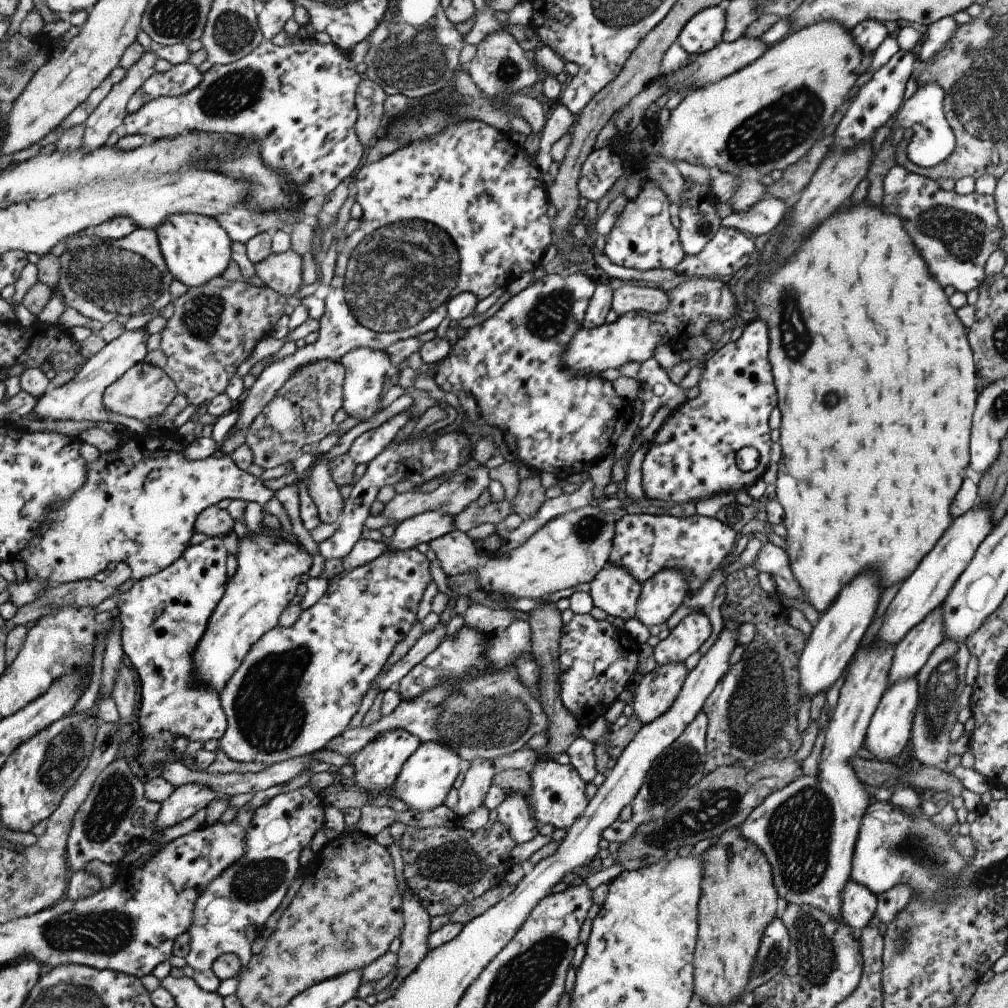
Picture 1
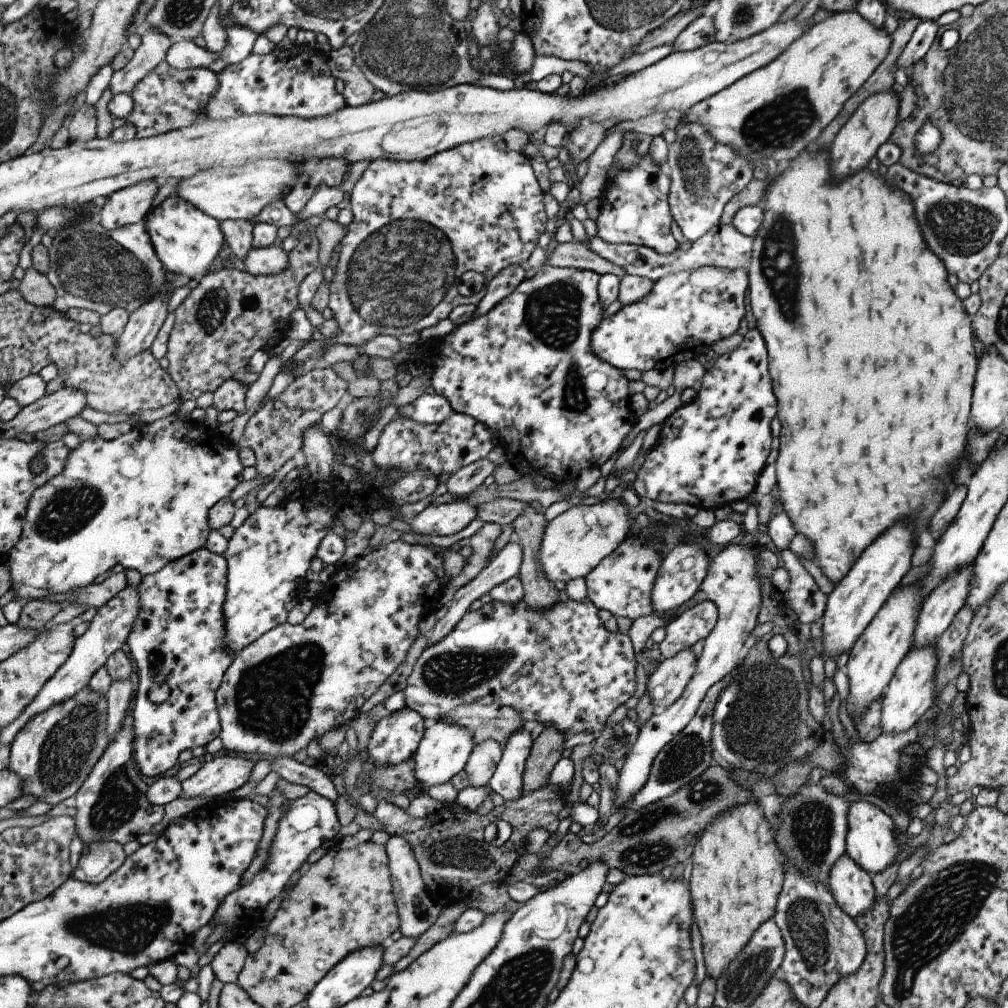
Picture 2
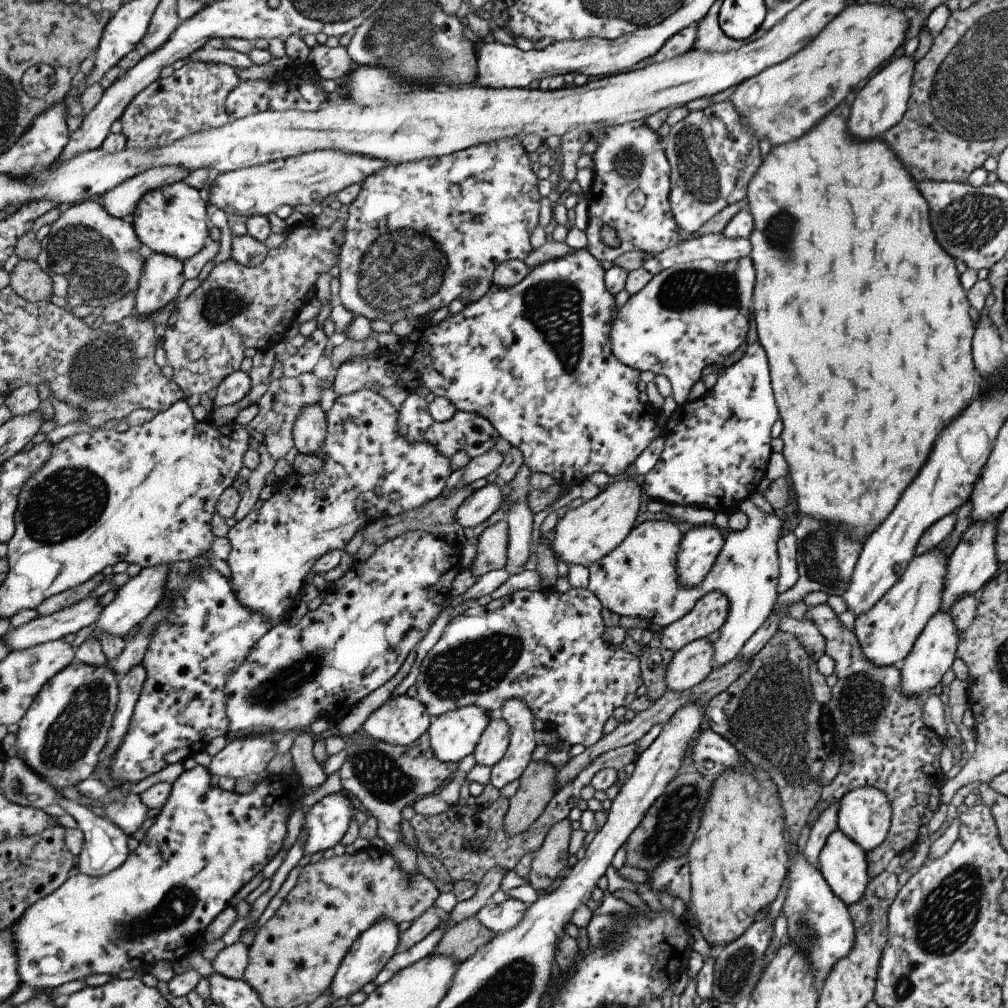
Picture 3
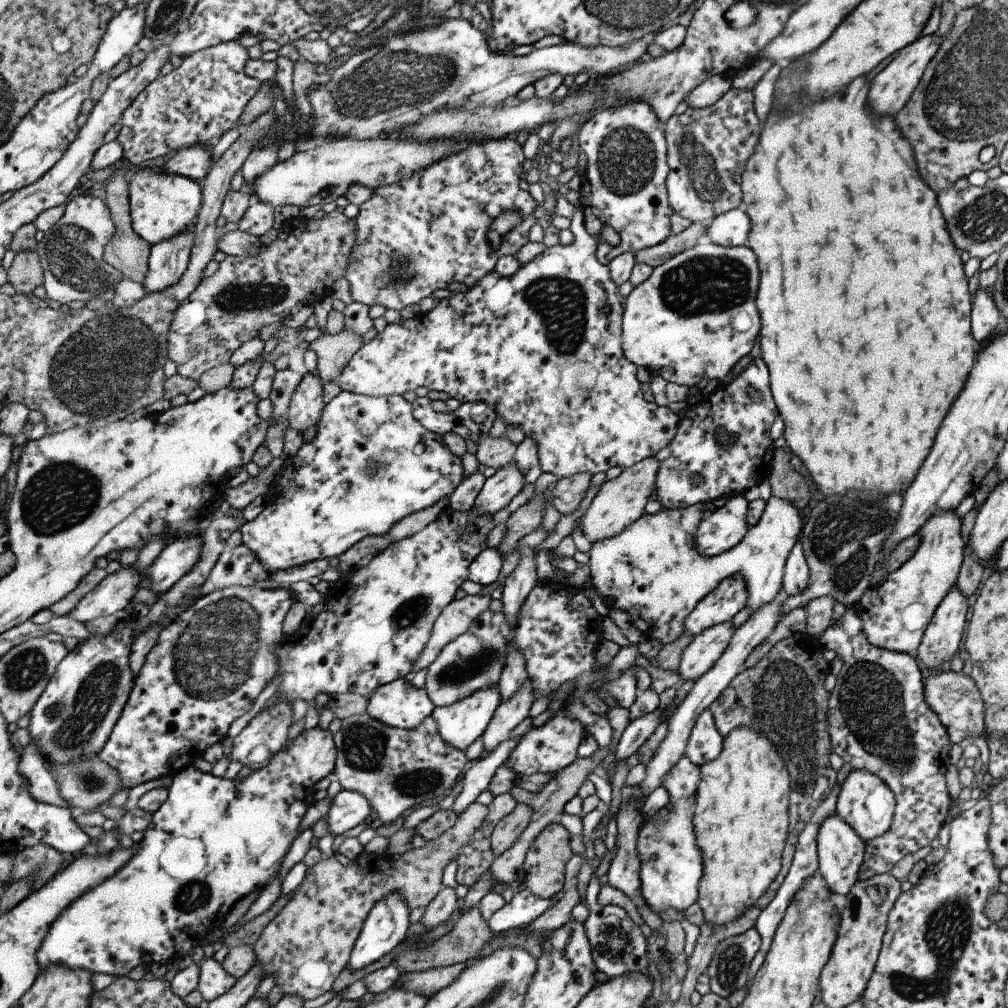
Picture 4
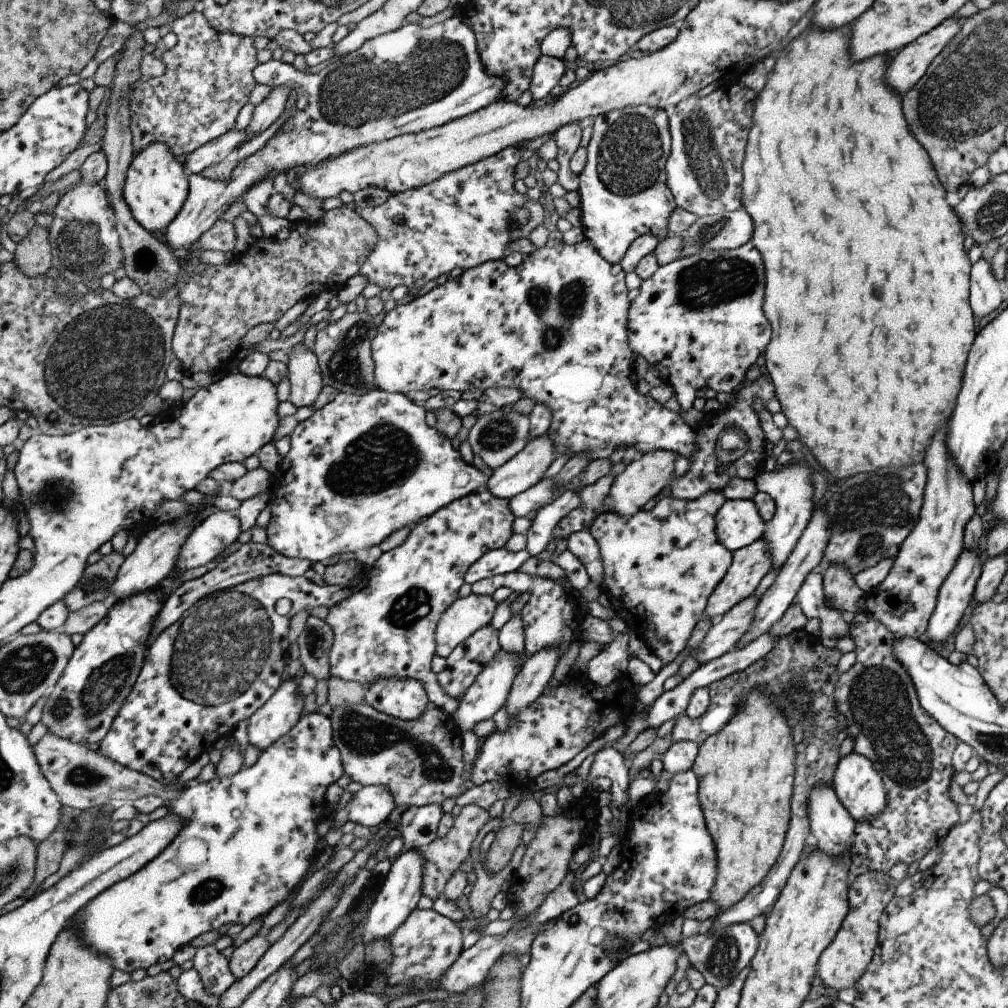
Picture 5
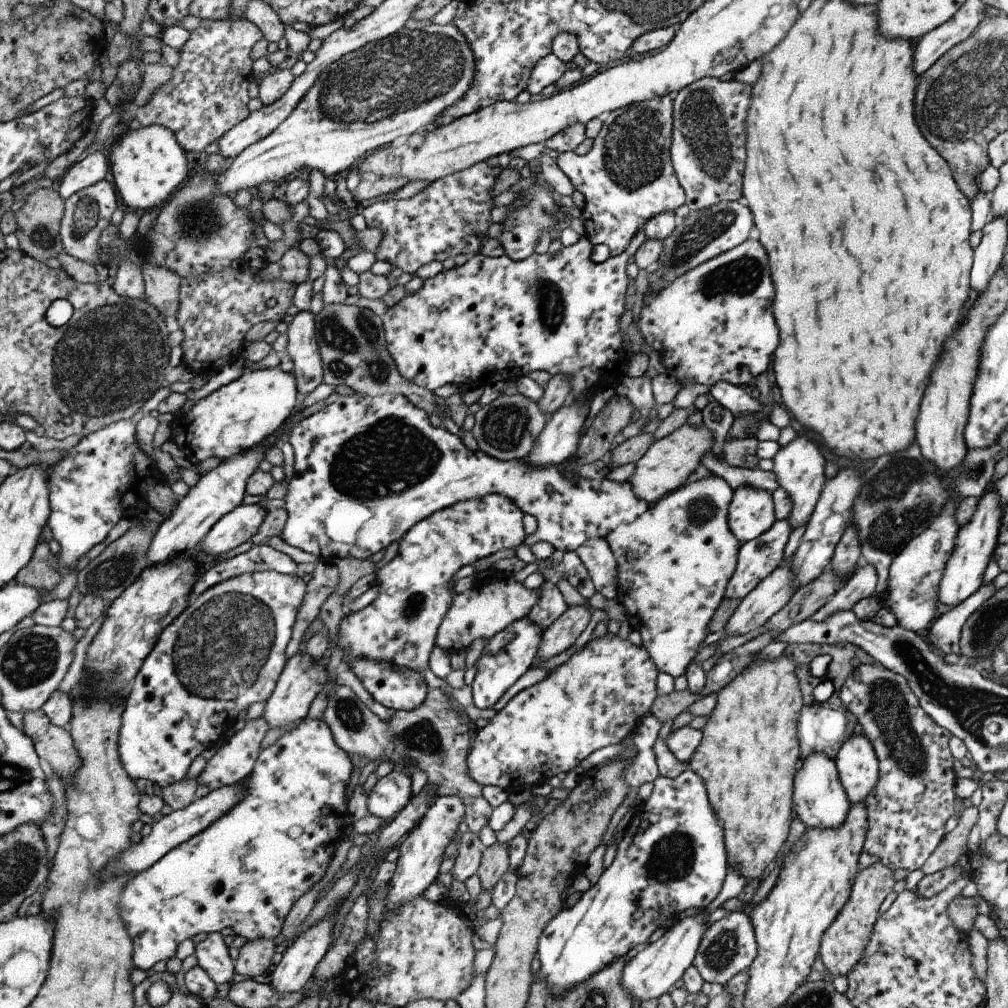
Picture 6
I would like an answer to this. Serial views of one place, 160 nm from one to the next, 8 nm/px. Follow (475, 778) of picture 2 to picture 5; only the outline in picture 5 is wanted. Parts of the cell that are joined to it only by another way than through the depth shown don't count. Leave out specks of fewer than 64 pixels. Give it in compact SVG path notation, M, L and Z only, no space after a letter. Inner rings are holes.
M556 644L541 647L525 658L506 698L505 709L509 717L529 706L547 690L547 683L559 658L560 652Z

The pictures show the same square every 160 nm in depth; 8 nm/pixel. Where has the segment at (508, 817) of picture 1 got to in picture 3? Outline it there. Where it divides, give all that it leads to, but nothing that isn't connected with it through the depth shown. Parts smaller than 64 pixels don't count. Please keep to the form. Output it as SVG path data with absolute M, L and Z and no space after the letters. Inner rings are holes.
M516 698L507 699L496 714L505 719L509 725L509 742L506 751L490 768L489 783L499 790L505 784L520 778L523 769L530 762L531 753L536 745L531 725L534 716L525 702Z

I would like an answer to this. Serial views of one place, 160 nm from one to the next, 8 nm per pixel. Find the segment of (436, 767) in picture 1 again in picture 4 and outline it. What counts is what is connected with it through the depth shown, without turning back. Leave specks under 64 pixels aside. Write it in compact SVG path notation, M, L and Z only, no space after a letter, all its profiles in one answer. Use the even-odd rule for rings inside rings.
M491 684L459 703L436 707L432 715L438 720L441 736L447 744L467 751L479 740L500 704L497 688Z

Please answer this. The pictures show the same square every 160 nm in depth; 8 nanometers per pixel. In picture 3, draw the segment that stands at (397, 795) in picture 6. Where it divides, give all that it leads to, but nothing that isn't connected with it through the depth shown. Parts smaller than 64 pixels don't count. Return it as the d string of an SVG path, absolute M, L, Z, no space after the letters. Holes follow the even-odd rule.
M341 793L327 795L305 811L301 829L308 830L303 850L309 856L341 843L355 816L353 802Z

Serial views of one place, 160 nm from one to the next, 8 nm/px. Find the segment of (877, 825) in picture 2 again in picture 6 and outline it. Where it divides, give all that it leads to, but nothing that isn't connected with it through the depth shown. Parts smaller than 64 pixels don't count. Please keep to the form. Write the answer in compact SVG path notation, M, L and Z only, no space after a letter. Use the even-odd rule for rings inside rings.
M863 733L850 734L833 759L850 804L871 794L878 779L878 762L870 740Z

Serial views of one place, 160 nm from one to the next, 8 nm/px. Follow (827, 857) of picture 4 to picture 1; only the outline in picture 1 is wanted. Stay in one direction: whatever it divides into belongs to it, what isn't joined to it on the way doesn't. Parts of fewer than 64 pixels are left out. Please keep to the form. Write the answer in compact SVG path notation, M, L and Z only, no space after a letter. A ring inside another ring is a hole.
M849 878L840 892L840 920L858 932L875 912L876 896Z

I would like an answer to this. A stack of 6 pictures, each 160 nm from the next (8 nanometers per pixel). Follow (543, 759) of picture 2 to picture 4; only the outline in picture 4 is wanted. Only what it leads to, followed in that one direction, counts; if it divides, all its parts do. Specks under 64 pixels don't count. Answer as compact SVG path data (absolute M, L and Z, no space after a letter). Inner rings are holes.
M516 804L510 814L503 816L488 838L494 857L504 854L505 850L508 850L517 841L529 822L531 822L531 806L529 804Z

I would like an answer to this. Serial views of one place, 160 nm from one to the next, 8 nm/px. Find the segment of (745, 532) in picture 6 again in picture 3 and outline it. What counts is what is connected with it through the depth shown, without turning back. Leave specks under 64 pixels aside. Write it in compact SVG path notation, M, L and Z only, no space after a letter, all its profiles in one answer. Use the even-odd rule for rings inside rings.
M693 525L683 535L676 552L676 575L680 585L694 587L703 580L724 543L716 525Z

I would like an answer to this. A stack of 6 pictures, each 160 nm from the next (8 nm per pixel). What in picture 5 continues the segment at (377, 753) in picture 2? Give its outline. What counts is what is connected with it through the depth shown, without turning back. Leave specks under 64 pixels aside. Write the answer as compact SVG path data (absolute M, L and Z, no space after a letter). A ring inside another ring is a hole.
M379 677L368 686L367 704L400 719L419 718L429 706L430 688L417 679Z

